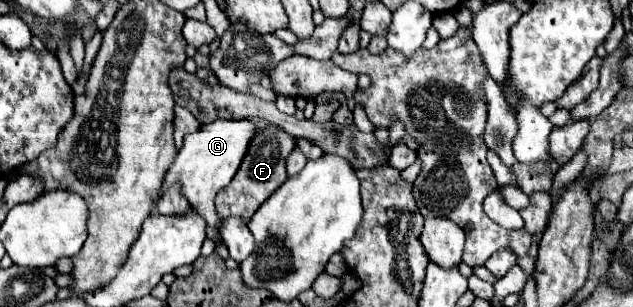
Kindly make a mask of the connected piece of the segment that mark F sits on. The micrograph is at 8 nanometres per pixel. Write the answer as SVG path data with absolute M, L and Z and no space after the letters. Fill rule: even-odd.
M274 124L258 130L258 134L254 136L254 140L252 140L252 144L250 144L250 148L242 160L240 170L236 172L232 182L222 192L218 192L218 196L216 196L218 214L222 218L242 216L244 222L248 222L252 218L252 214L260 208L260 204L264 200L268 200L272 196L272 192L276 192L280 188L280 184L288 178L284 164L286 164L288 154L294 150L294 146L296 146L294 136L286 134L284 130L280 130Z

